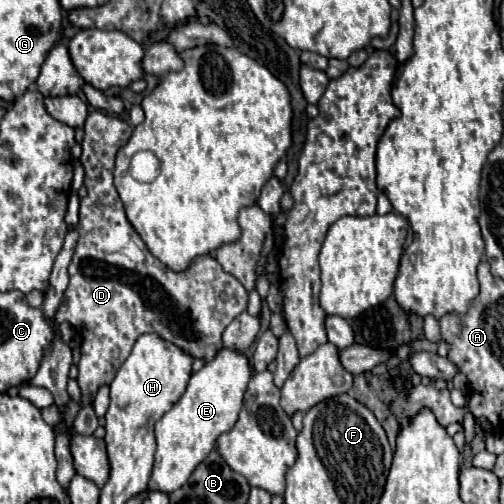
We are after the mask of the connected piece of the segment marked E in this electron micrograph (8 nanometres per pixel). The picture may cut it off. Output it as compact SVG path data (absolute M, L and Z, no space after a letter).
M220 348L214 360L206 362L202 370L190 376L182 398L156 422L158 450L148 490L160 490L168 494L188 480L194 468L214 448L216 438L222 432L230 432L234 428L250 378L252 368L246 354L230 348Z

